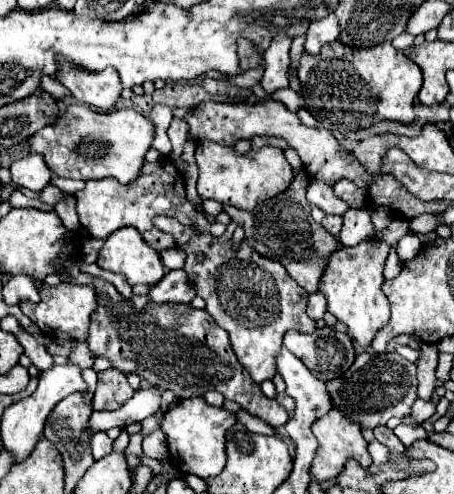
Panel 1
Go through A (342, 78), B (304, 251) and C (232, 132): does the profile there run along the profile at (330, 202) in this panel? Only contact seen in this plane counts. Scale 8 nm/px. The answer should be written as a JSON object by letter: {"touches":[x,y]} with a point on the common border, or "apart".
{"A":"apart","B":{"touches":[305,195]},"C":{"touches":[322,181]}}

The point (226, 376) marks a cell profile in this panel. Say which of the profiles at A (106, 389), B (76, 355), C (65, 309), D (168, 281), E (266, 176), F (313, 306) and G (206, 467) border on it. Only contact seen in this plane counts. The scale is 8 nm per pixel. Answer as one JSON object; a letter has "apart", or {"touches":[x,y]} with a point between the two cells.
{"A":{"touches":[118,370]},"B":{"touches":[90,349]},"C":{"touches":[96,302]},"D":{"touches":[169,301]},"E":"apart","F":"apart","G":{"touches":[190,397]}}

